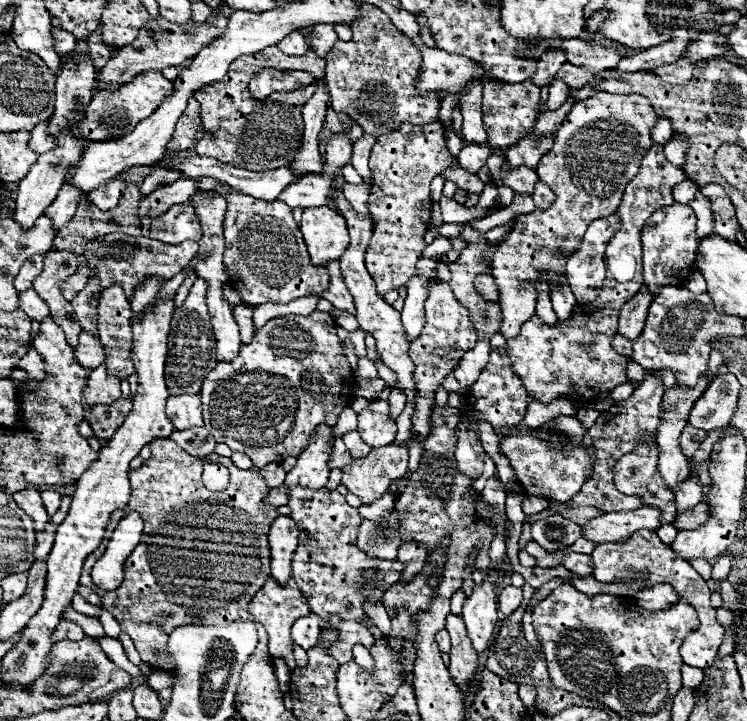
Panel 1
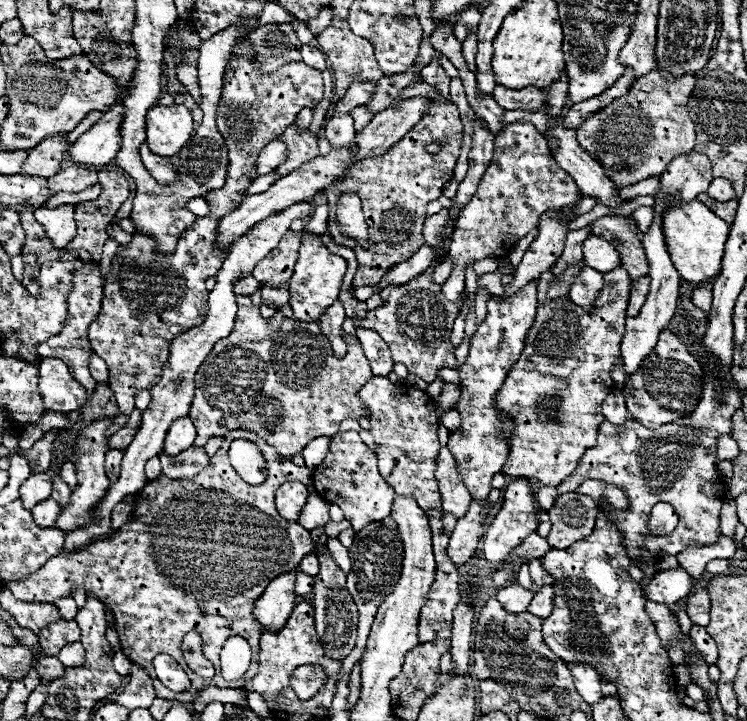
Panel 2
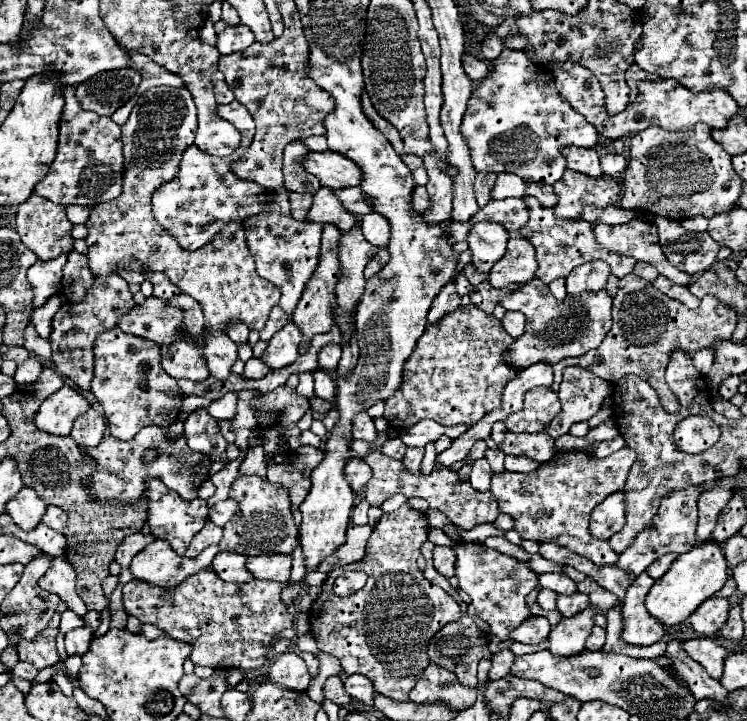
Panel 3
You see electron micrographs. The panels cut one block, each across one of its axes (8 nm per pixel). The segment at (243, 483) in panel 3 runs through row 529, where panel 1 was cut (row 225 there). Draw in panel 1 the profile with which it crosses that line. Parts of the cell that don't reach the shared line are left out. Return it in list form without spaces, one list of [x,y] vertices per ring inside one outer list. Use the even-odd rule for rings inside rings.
[[[230,190],[228,212],[224,220],[224,262],[228,284],[240,294],[242,302],[258,304],[288,304],[296,298],[322,294],[328,288],[330,276],[326,266],[312,266],[304,238],[292,218],[292,208],[284,202],[258,202],[248,194]]]

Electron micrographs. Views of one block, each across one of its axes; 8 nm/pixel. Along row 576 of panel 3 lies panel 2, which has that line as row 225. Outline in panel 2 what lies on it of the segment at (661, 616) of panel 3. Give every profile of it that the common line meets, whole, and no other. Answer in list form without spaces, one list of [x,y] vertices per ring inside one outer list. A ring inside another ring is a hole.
[[[698,200],[670,202],[668,206],[670,208],[666,208],[662,214],[662,230],[664,230],[664,240],[666,240],[668,254],[672,258],[674,268],[680,272],[684,280],[690,280],[690,282],[702,282],[702,280],[718,276],[724,244],[728,240],[728,230],[730,230],[726,222],[714,216]]]

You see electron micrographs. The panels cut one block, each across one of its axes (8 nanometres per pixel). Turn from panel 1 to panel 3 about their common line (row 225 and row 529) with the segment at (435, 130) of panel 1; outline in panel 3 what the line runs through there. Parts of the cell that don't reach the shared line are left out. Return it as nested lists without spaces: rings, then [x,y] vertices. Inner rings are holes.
[[[400,506],[390,514],[382,514],[368,538],[366,556],[356,564],[332,570],[308,612],[310,632],[322,652],[336,656],[348,676],[368,676],[378,694],[400,702],[408,700],[414,680],[418,680],[422,670],[430,664],[426,654],[430,638],[442,626],[458,622],[462,616],[458,602],[440,586],[428,582],[416,566],[420,546],[426,540],[426,514],[412,510],[410,506]],[[346,570],[364,570],[368,582],[350,596],[336,596],[332,584]]]

